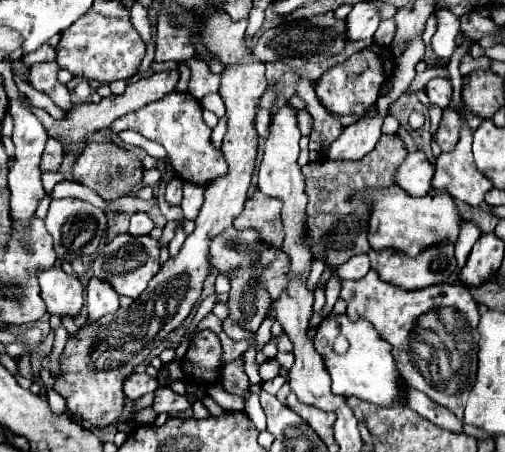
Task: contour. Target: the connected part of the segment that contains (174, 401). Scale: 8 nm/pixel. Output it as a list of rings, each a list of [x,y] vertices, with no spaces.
[[[161,388],[155,392],[155,400],[151,404],[151,408],[155,410],[155,414],[159,416],[161,412],[173,414],[173,412],[181,412],[191,408],[191,402],[187,396],[181,396],[177,392],[173,392],[171,388]]]

